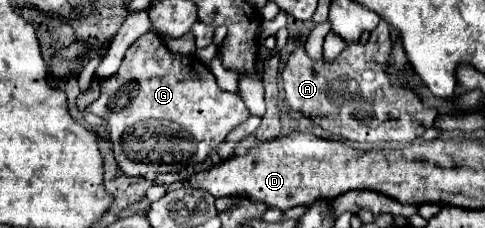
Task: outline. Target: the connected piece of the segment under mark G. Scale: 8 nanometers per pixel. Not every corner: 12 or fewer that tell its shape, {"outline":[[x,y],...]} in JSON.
{"outline":[[156,32],[126,50],[88,106],[120,156],[168,148],[160,120],[196,160],[250,116],[196,56]]}

